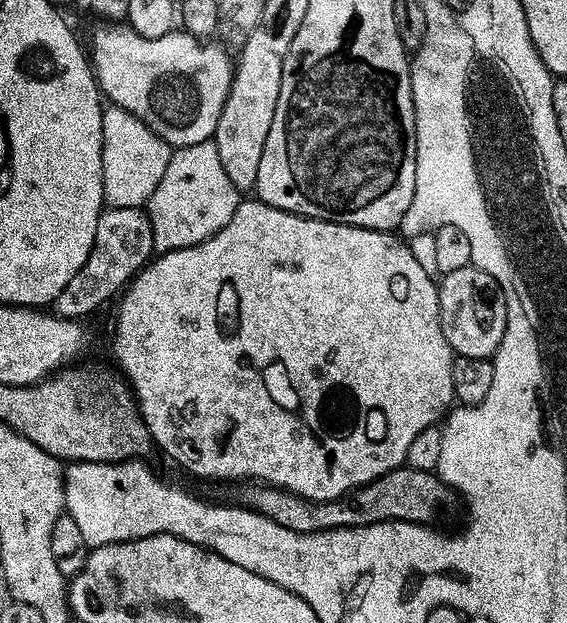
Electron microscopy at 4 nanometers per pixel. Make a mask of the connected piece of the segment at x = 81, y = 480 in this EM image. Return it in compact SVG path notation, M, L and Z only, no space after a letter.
M136 458L114 464L77 461L66 465L63 473L65 512L77 522L85 542L97 549L103 544L168 532L227 558L227 510L231 504L214 504L183 488L170 488L143 463L147 462Z

